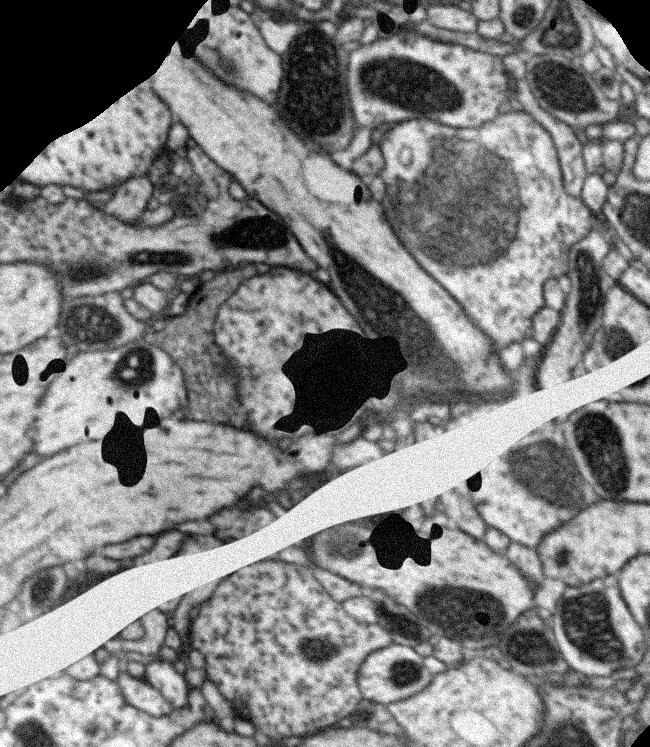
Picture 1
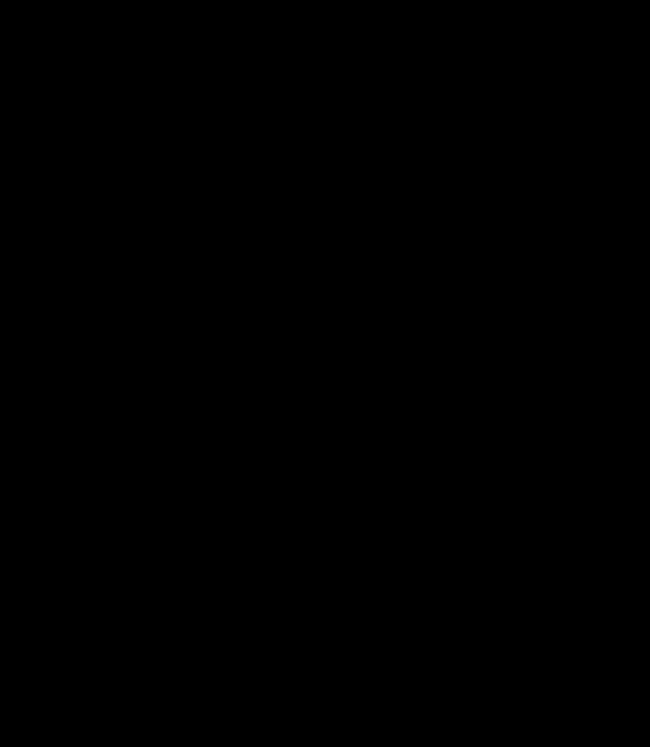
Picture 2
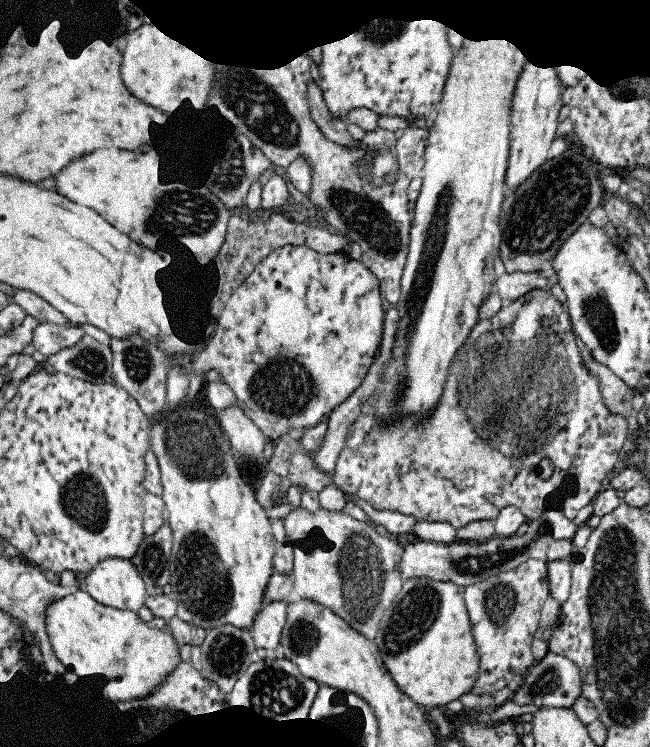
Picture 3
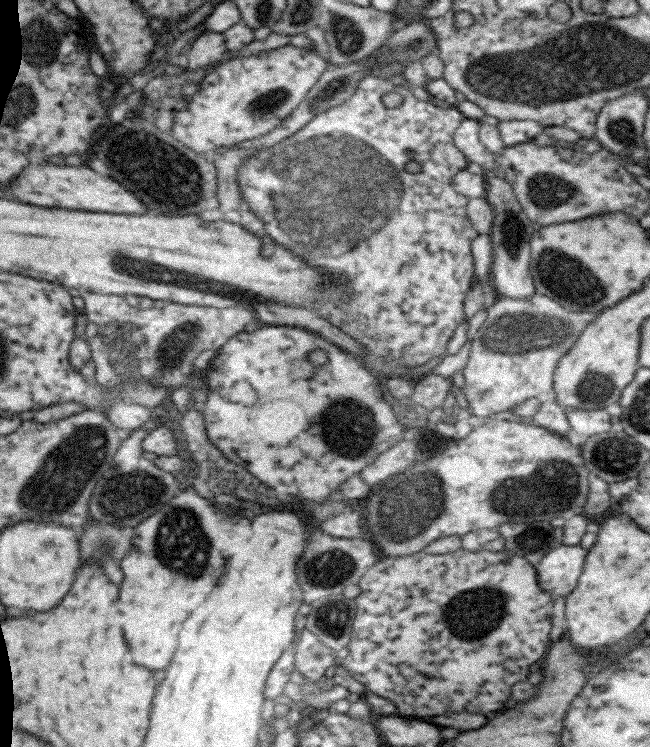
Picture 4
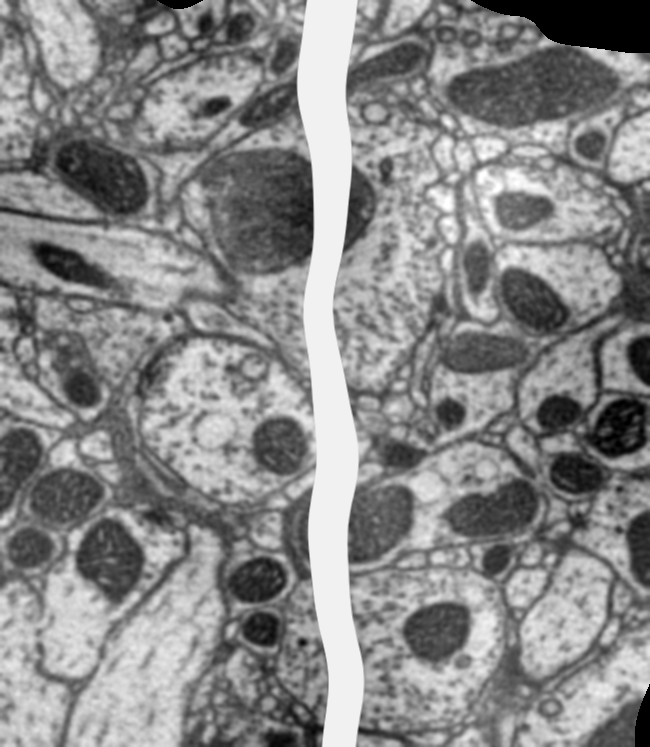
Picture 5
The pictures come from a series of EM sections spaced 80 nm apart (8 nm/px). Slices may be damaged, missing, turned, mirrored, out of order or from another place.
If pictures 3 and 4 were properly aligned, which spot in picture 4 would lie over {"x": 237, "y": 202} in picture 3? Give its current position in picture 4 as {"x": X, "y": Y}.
{"x": 167, "y": 480}

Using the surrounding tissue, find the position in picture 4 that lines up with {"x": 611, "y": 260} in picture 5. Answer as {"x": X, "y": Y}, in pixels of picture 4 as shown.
{"x": 645, "y": 239}

